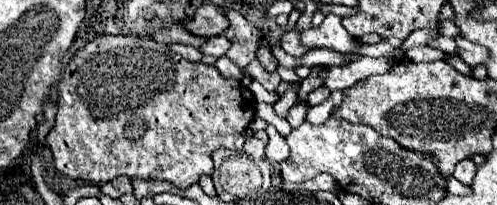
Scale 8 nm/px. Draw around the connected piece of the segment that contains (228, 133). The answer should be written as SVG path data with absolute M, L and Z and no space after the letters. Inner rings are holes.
M96 36L92 42L88 42L84 48L80 48L74 58L70 60L64 78L58 82L58 114L54 120L54 128L48 132L46 142L54 154L54 166L58 172L62 172L64 176L70 176L74 180L86 180L92 184L102 184L102 182L110 182L116 176L128 176L128 178L140 178L140 180L166 180L178 188L188 188L190 184L196 184L200 180L200 176L204 174L212 174L214 172L214 162L212 162L212 152L220 150L220 148L230 148L236 152L242 152L244 148L244 136L242 132L248 128L248 124L254 118L254 96L252 92L240 82L240 80L228 80L222 78L220 72L214 66L208 66L204 62L188 62L184 58L180 58L174 52L168 52L166 46L144 38L144 36Z

